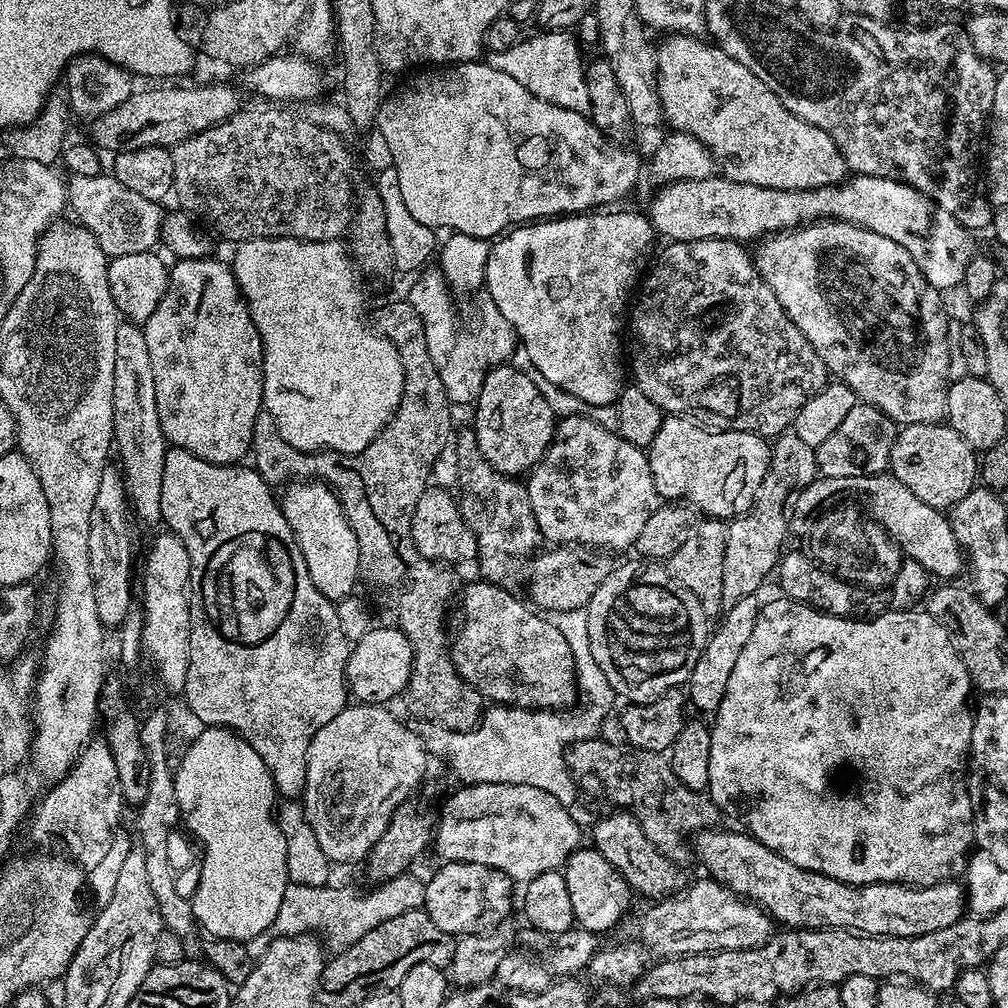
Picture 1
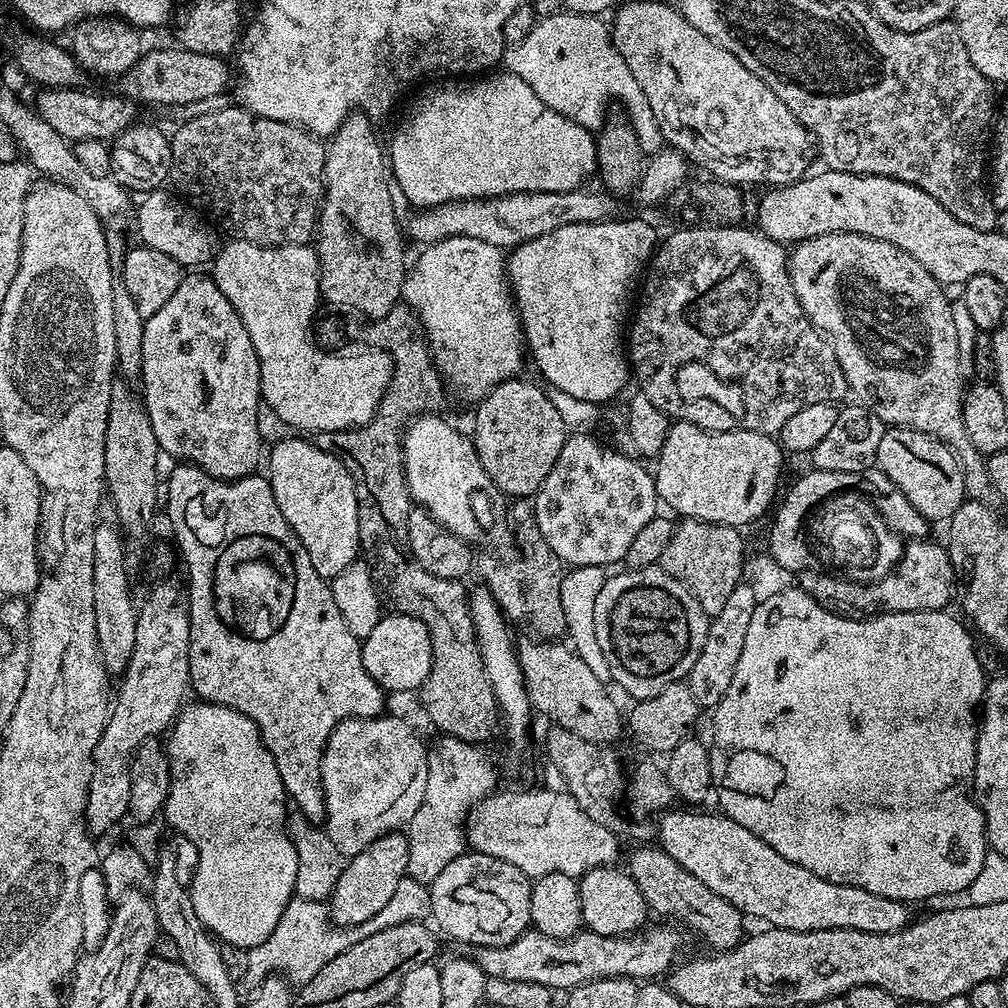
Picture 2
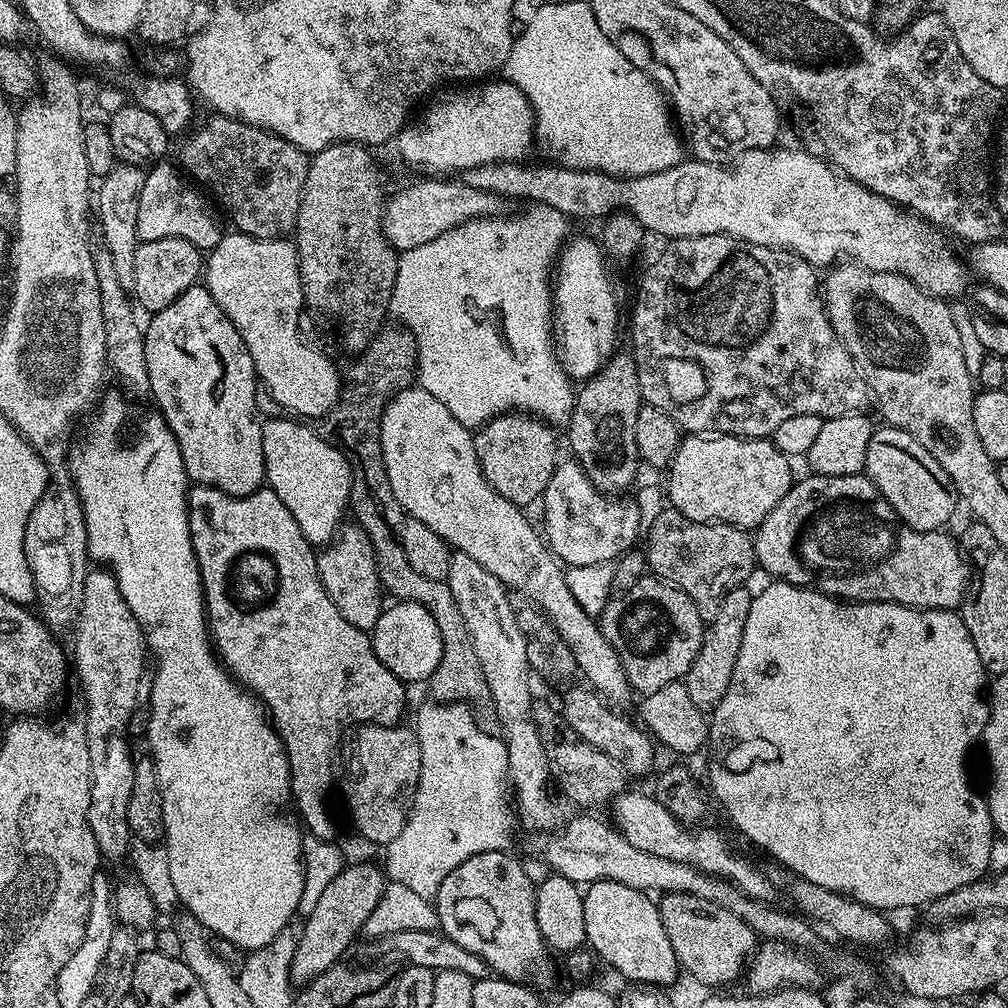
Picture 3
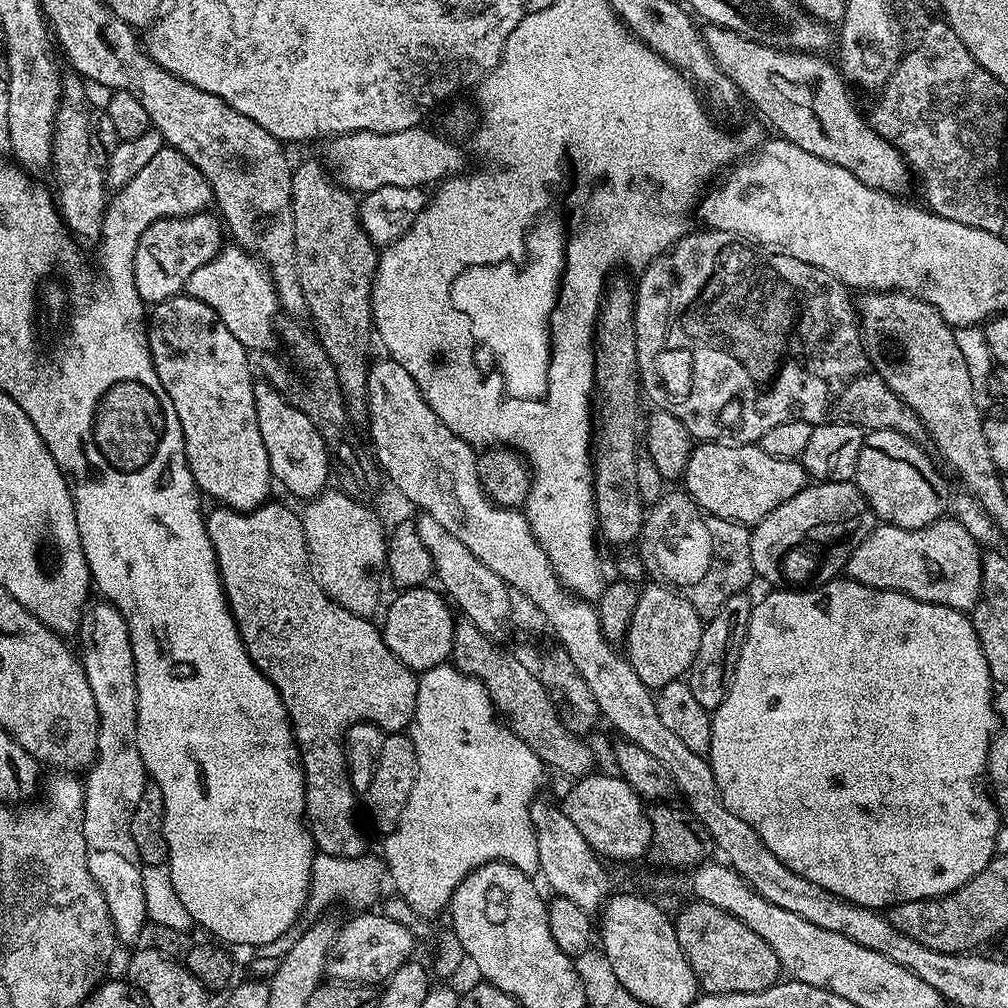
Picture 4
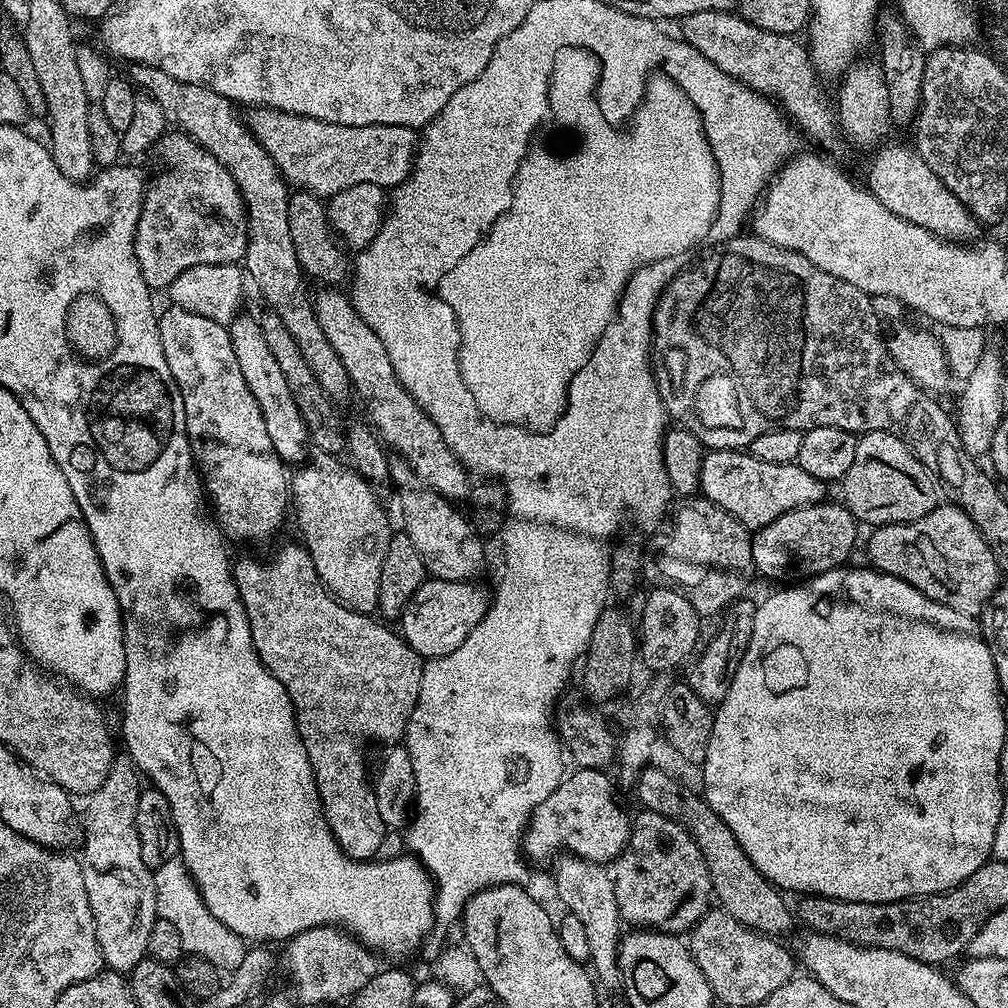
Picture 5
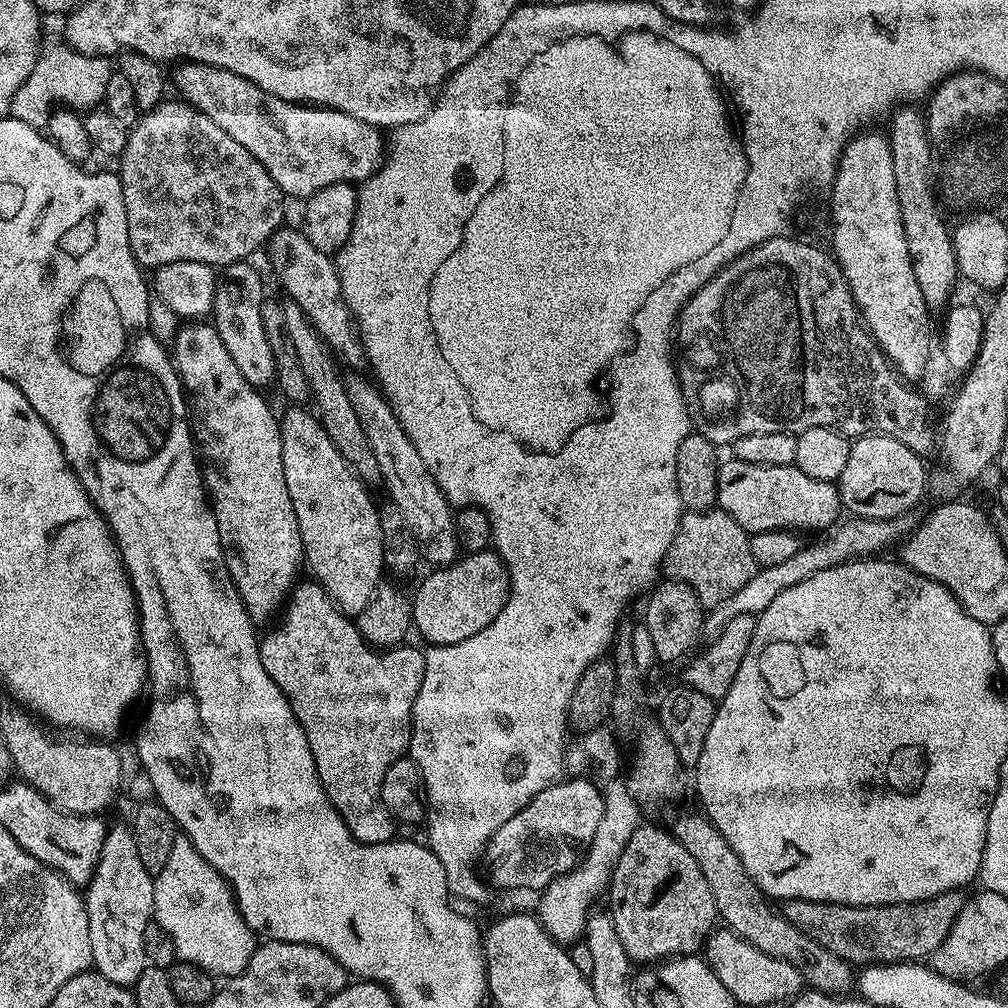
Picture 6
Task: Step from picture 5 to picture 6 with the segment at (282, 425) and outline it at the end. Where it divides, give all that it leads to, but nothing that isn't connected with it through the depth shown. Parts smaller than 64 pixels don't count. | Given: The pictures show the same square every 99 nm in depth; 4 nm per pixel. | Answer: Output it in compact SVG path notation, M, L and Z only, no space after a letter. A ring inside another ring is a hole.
M251 263L227 265L226 272L236 284L228 284L216 293L216 307L212 309L210 316L214 321L214 327L218 330L218 338L234 358L242 378L250 382L250 386L264 390L276 378L276 359L274 350L270 350L270 338L266 338L266 326L262 326L262 306L266 299L264 284L260 276L251 268Z

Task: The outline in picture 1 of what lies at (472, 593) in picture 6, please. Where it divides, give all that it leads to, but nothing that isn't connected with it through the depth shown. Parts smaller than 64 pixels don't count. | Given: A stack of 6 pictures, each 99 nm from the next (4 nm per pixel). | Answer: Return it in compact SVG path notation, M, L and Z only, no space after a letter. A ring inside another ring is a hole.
M373 626L361 640L351 645L348 653L348 665L344 678L349 693L361 704L387 705L401 695L408 684L412 669L412 647L410 638L402 630L391 626Z

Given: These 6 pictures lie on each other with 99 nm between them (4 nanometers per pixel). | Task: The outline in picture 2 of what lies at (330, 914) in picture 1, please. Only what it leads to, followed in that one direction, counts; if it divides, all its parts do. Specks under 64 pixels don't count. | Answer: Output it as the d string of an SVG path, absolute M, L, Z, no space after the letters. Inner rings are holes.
M405 878L398 882L390 902L370 922L362 922L354 926L339 928L332 923L332 917L328 914L327 903L321 901L302 900L293 898L288 903L286 910L282 910L282 918L278 918L278 926L266 942L258 942L258 946L248 949L248 974L247 979L259 982L269 974L286 974L289 985L303 986L330 962L330 958L338 958L342 950L350 950L354 942L362 942L362 938L370 938L378 930L386 930L386 926L398 926L402 922L421 922L429 919L432 911L429 885L411 878Z

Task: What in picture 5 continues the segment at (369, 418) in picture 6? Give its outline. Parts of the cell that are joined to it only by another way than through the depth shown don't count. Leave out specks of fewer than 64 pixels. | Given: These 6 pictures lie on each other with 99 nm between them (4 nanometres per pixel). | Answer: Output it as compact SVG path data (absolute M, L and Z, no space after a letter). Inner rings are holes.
M399 458L390 463L391 483L400 487L400 512L404 515L402 531L422 554L427 575L437 580L471 581L484 564L485 541L478 535L467 515L456 512L457 505L423 484L408 463Z

